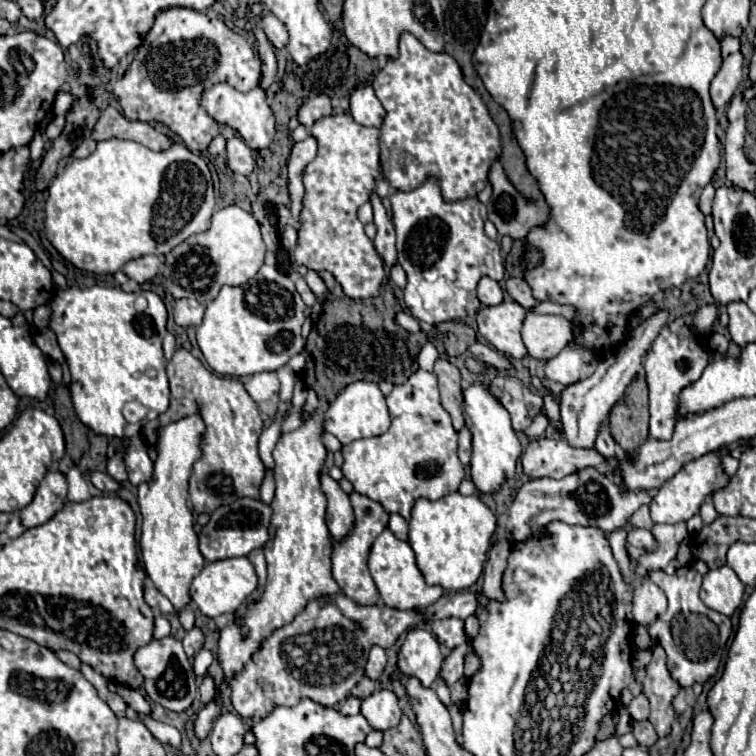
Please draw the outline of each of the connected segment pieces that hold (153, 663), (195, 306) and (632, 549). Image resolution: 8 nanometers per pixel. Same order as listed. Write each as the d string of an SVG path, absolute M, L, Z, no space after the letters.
M166 636L162 640L152 640L150 644L142 646L136 652L134 664L142 672L144 690L154 702L162 704L164 708L168 708L172 712L186 712L192 706L198 686L196 686L196 676L192 672L192 664L188 662L180 640L176 640L174 636Z
M180 298L174 306L174 322L178 326L200 326L204 316L204 306L196 298Z
M632 528L628 530L628 542L626 542L626 552L632 560L636 560L638 556L642 556L648 550L656 548L656 540L650 534L650 530L642 530L642 528Z

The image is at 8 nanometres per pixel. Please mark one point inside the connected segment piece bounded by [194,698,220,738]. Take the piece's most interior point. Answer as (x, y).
(210, 713)

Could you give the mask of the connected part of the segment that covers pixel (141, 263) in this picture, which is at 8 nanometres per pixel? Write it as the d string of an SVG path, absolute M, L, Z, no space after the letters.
M144 256L144 258L136 258L132 262L126 262L124 272L138 284L146 284L158 274L160 266L162 266L162 260L158 256Z

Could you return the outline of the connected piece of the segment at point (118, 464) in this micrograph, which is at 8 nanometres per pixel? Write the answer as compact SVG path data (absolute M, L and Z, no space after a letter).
M118 452L114 458L108 460L108 474L120 484L128 482L128 474L126 474L126 468L124 468L124 462L122 462L122 452Z

